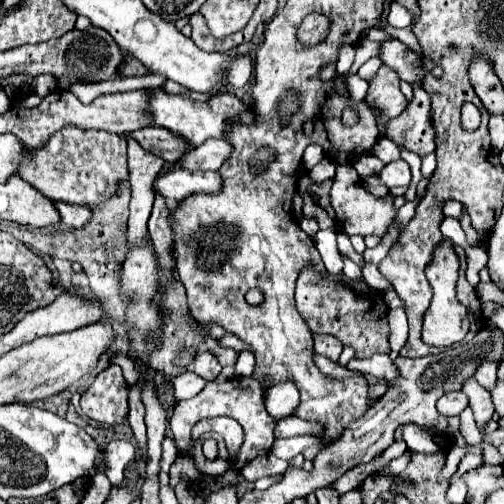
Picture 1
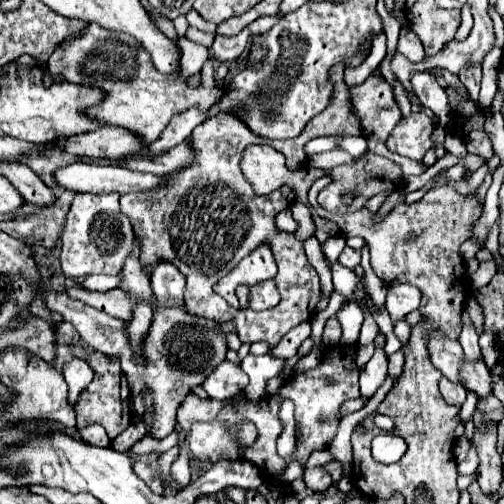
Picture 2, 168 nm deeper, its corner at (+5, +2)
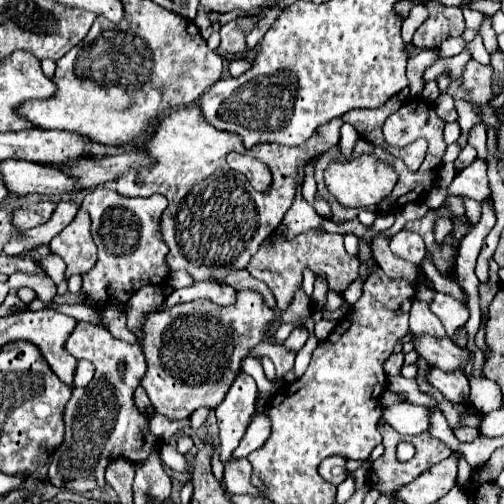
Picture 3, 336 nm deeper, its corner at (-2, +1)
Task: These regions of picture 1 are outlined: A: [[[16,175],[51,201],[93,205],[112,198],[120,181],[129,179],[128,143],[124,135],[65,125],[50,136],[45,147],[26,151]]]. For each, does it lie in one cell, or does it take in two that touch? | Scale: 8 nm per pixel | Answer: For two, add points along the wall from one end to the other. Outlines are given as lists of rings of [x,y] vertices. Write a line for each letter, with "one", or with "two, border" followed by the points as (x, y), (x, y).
A: one

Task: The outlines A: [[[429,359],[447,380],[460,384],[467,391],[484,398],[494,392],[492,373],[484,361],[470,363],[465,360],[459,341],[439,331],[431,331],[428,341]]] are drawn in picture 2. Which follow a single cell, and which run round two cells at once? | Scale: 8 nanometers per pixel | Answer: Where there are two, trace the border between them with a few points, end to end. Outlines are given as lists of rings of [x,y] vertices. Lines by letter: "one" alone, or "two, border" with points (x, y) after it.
A: two, border (464, 358), (460, 365), (460, 380), (465, 386)

